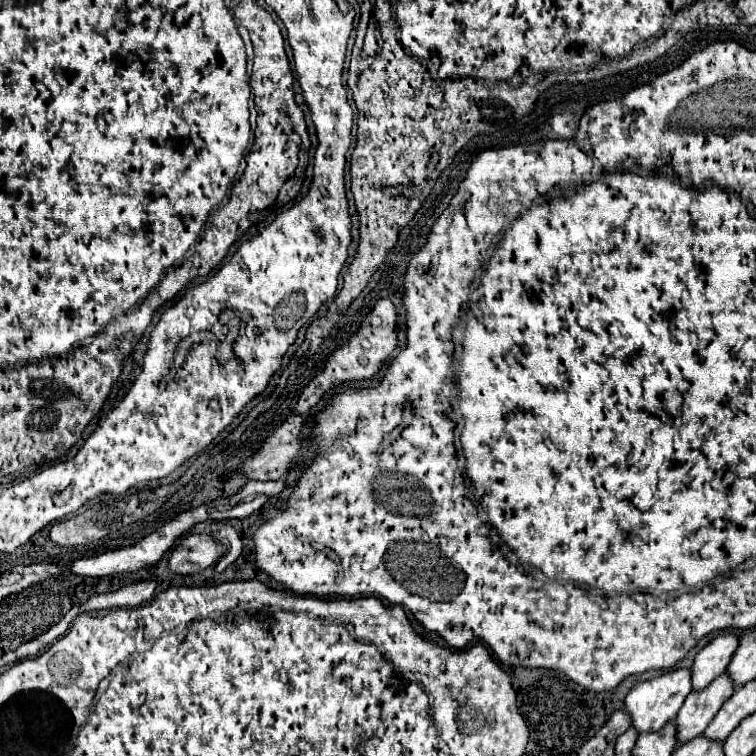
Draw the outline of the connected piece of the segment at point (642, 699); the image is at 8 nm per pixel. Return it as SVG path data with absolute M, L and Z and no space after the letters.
M674 669L674 671L662 673L656 679L650 679L650 681L644 681L644 683L638 683L636 687L632 687L632 691L624 699L624 711L630 715L632 727L638 733L660 731L668 721L674 721L678 707L682 707L682 703L690 691L692 691L690 671L688 669Z

